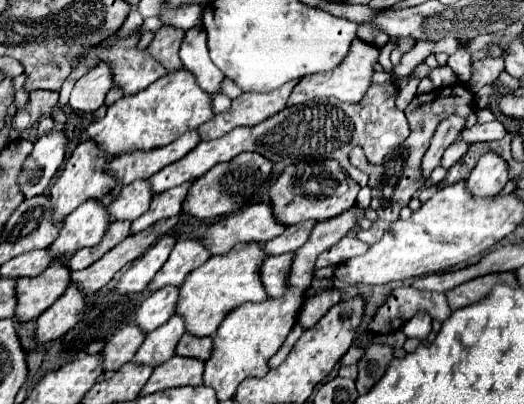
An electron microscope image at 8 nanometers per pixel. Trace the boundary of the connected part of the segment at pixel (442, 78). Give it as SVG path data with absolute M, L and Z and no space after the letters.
M444 65L432 69L429 74L429 78L433 82L434 89L436 89L455 84L457 76L448 65Z

